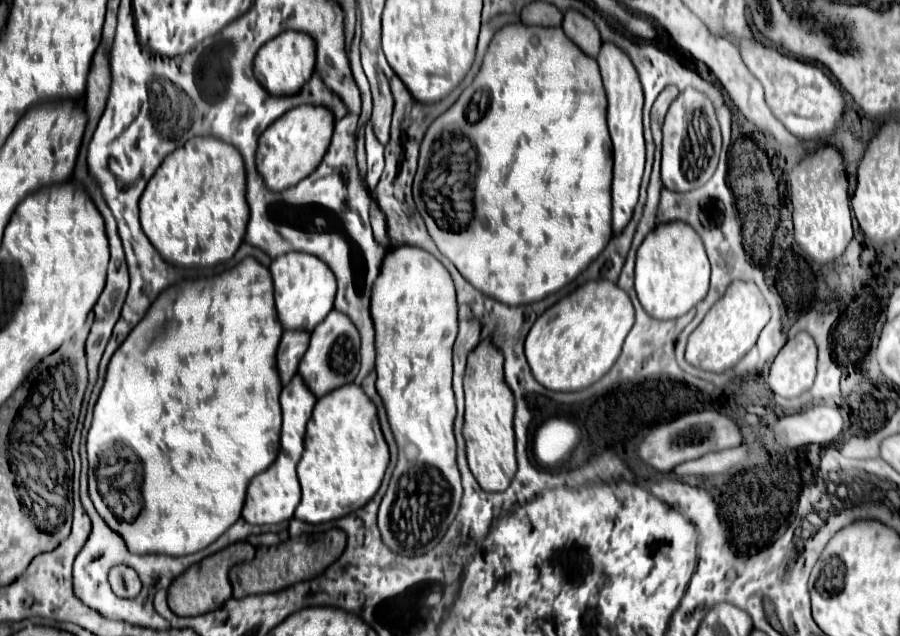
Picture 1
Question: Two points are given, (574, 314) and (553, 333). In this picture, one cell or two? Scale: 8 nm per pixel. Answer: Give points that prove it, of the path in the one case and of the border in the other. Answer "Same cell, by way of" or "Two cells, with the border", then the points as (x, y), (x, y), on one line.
Same cell, by way of (561, 323)

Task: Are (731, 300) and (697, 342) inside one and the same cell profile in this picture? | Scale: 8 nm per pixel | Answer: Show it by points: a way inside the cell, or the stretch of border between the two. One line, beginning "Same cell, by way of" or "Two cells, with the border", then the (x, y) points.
Same cell, by way of (720, 324)

